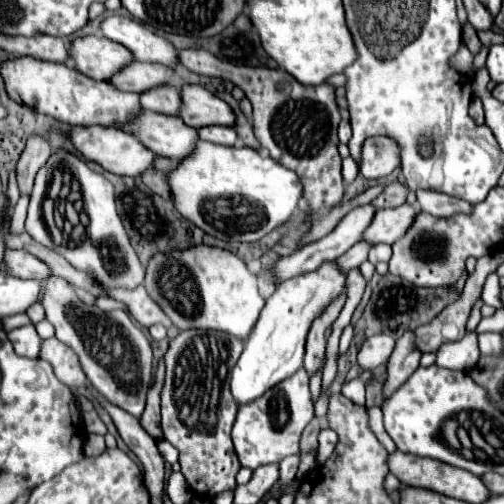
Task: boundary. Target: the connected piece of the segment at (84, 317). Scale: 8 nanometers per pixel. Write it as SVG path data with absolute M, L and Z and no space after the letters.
M49 275L49 279L43 281L41 305L55 327L55 337L71 345L79 355L81 367L93 389L109 403L139 419L145 409L145 395L153 385L153 353L149 341L139 327L135 327L131 317L121 309L103 313L97 307L85 305L79 301L75 289L57 275Z

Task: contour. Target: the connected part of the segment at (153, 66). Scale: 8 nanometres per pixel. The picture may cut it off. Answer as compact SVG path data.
M131 61L125 65L121 71L117 71L109 83L121 91L133 91L133 93L143 93L145 89L151 89L155 85L165 85L171 83L171 69L165 69L163 65L157 63L141 63L141 61Z

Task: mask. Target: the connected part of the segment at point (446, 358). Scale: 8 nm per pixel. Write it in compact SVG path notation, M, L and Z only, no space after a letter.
M471 331L467 333L461 341L457 343L445 343L437 351L437 365L447 367L447 369L457 369L457 371L469 371L477 365L479 361L479 347L477 347L477 333Z

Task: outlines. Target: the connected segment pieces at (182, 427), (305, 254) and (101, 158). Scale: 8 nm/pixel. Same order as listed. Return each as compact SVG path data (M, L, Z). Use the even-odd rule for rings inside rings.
M189 329L173 339L165 353L167 375L161 393L163 437L179 449L181 473L189 487L209 499L237 487L235 475L241 463L231 441L237 403L229 391L229 377L243 347L245 341L223 331Z
M373 205L355 207L349 215L345 215L345 217L341 219L341 223L339 223L329 235L325 235L323 239L319 239L319 241L315 241L315 243L311 243L311 245L299 249L299 251L291 253L289 257L283 257L283 259L277 263L277 267L273 269L273 273L275 273L275 283L281 283L281 281L285 281L285 279L289 279L289 277L293 277L293 275L301 275L301 273L305 273L305 271L313 271L313 269L317 269L323 261L333 261L333 259L341 257L343 253L347 253L355 243L359 243L359 241L363 239L363 233L365 233L365 229L371 225L375 211L377 211L377 209L375 209Z
M91 125L91 127L73 127L67 131L67 139L73 143L73 147L87 159L87 161L95 161L99 163L105 171L115 173L115 175L129 175L129 177L139 177L139 173L143 173L149 163L153 163L153 153L149 153L149 149L145 149L137 137L133 137L131 133L123 131L123 129L115 129L115 127L101 127L101 125Z

